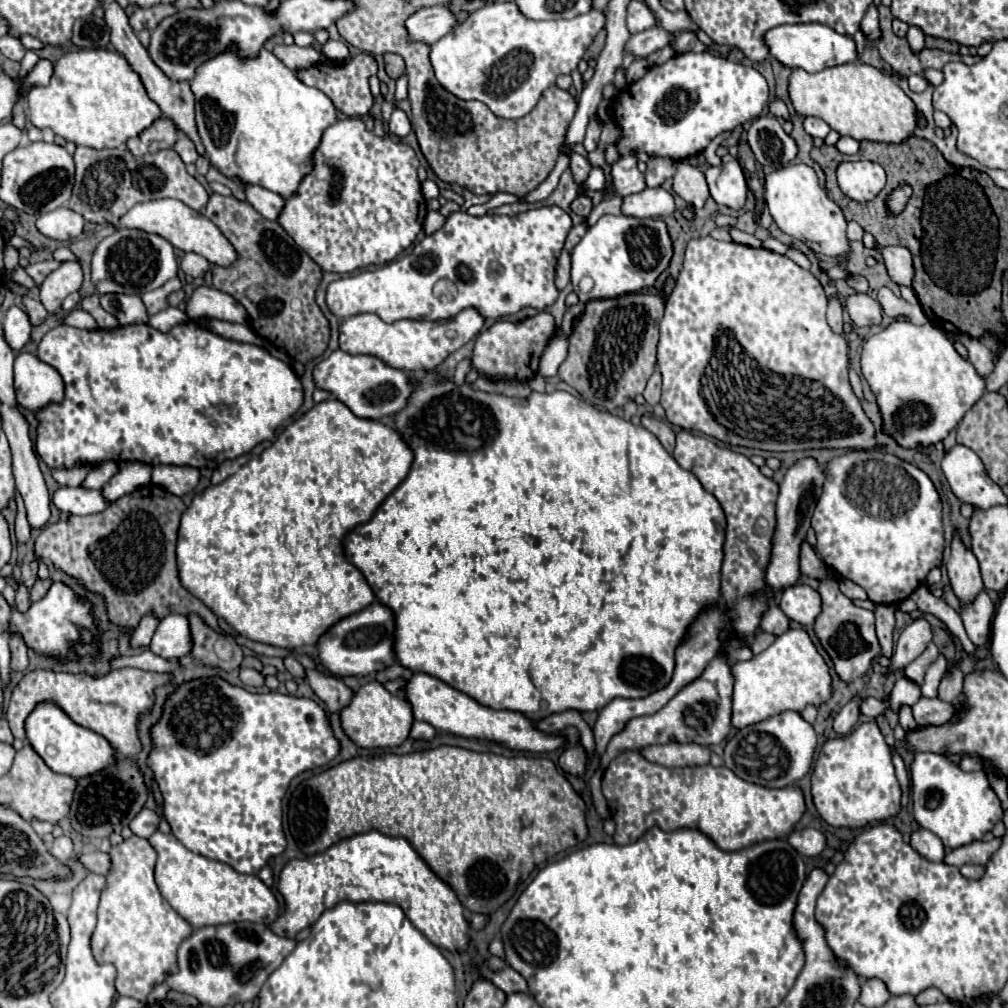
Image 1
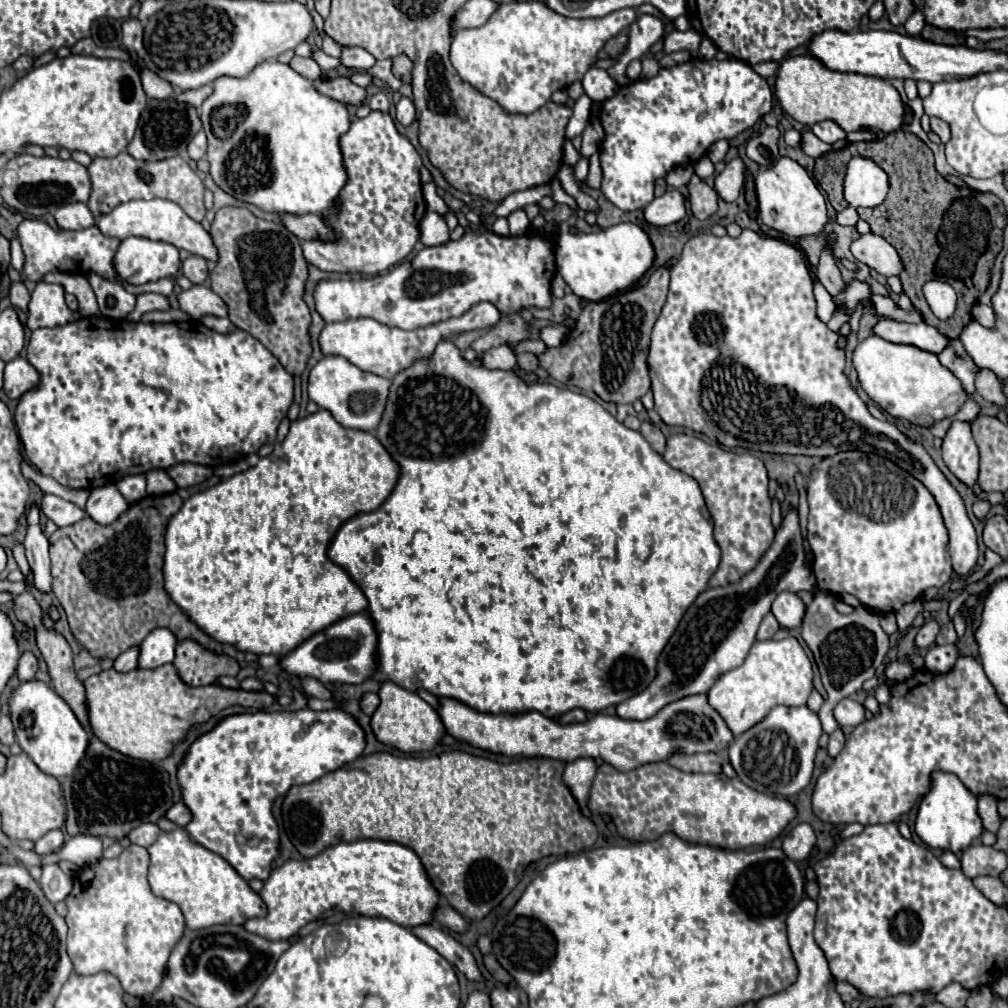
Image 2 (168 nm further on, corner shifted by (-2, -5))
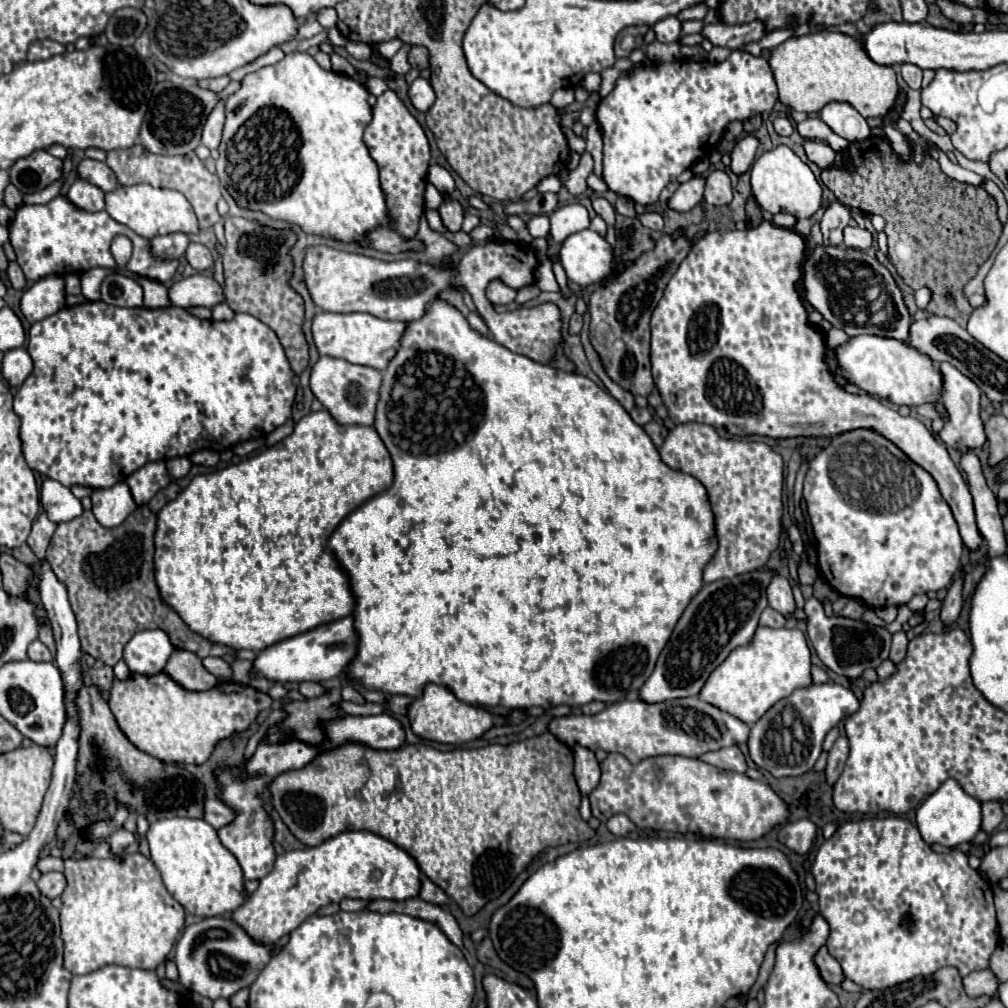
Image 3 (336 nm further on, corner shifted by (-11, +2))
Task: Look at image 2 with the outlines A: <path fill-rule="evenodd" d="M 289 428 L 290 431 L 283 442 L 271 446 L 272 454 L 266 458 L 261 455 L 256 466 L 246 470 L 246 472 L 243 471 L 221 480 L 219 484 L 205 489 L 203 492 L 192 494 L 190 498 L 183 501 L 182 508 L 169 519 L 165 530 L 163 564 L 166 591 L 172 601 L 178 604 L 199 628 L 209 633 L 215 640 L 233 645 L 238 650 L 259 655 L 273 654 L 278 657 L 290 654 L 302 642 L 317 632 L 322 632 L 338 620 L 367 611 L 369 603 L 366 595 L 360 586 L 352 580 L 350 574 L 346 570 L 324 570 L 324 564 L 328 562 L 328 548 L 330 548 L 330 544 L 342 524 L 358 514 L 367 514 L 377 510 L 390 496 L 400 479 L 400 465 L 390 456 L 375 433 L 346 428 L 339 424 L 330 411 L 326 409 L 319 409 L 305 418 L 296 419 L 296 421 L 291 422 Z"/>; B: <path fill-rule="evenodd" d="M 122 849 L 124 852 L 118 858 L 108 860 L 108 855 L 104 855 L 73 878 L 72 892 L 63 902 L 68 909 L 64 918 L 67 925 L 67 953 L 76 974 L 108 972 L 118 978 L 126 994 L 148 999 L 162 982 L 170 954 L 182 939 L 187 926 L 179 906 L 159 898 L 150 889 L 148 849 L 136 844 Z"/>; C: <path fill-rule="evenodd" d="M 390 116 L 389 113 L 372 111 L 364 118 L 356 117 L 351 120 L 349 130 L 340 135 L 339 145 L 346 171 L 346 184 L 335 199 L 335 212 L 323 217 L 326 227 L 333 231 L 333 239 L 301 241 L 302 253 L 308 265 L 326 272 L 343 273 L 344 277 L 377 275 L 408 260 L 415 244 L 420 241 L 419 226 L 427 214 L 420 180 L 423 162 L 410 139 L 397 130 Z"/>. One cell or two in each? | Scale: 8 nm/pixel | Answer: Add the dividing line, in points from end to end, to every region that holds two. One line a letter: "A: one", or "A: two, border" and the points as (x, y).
A: one
B: one
C: one

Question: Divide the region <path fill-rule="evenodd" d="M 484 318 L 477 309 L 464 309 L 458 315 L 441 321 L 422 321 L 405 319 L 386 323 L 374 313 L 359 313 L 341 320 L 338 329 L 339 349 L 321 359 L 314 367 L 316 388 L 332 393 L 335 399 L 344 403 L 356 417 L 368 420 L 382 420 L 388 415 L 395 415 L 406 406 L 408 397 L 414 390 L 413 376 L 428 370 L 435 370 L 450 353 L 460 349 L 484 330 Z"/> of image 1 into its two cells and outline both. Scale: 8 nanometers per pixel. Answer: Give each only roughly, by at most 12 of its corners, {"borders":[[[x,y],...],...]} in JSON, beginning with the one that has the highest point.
{"borders":[[[477,309],[441,321],[341,320],[339,349],[417,376],[484,330]],[[336,349],[312,375],[360,419],[406,406],[412,377]]]}

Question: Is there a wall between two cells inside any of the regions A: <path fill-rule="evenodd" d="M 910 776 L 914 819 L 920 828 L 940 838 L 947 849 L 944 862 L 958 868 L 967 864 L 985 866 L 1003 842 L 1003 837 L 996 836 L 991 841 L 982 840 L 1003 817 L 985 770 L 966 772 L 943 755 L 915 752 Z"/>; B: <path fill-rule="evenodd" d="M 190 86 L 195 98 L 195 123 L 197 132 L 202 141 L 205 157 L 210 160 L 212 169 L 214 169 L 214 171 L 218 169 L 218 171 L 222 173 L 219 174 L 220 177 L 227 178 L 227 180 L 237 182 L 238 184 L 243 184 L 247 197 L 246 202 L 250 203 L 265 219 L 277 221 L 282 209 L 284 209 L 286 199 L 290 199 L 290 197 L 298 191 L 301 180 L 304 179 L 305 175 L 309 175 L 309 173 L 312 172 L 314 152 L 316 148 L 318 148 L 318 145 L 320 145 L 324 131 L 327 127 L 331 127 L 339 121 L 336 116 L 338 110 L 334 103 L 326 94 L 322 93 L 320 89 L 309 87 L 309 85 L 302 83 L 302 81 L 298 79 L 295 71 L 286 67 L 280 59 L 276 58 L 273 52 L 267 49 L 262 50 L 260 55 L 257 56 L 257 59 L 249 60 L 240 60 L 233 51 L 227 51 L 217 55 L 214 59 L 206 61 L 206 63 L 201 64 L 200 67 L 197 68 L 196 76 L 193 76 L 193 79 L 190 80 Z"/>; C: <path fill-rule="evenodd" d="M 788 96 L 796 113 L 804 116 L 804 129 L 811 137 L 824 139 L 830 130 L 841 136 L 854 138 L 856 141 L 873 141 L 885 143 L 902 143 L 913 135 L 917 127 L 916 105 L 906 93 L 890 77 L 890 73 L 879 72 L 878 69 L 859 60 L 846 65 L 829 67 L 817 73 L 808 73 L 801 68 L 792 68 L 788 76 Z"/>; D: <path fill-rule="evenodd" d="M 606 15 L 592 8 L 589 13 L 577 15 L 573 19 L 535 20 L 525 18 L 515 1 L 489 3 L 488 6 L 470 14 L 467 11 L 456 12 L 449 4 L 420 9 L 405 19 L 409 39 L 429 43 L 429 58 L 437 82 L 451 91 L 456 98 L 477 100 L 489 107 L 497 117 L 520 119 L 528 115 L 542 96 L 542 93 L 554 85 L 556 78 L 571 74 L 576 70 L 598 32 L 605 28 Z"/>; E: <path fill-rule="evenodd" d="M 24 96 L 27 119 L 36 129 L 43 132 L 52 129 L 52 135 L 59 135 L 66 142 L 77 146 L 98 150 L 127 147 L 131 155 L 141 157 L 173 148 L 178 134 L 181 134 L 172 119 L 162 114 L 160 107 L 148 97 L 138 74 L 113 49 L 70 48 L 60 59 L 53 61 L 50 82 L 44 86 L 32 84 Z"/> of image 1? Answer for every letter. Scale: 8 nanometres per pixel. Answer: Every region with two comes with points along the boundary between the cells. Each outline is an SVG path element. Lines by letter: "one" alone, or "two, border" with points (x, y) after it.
A: two, border (981, 840), (974, 840), (947, 850)
B: two, border (243, 185), (258, 184), (279, 194), (285, 200)
C: two, border (805, 118), (807, 116), (816, 116), (821, 118), (831, 128)
D: two, border (469, 14), (450, 31), (431, 46)
E: two, border (163, 114), (135, 136), (131, 137), (124, 144), (125, 146)

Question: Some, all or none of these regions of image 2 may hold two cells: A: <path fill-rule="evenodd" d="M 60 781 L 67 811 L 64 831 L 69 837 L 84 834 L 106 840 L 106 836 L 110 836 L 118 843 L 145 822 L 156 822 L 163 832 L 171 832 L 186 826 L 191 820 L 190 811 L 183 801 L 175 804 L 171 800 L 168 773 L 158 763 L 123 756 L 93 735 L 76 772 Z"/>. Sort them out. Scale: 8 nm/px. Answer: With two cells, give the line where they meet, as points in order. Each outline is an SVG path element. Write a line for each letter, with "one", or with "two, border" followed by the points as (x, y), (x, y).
A: two, border (173, 803), (164, 815), (177, 826)

